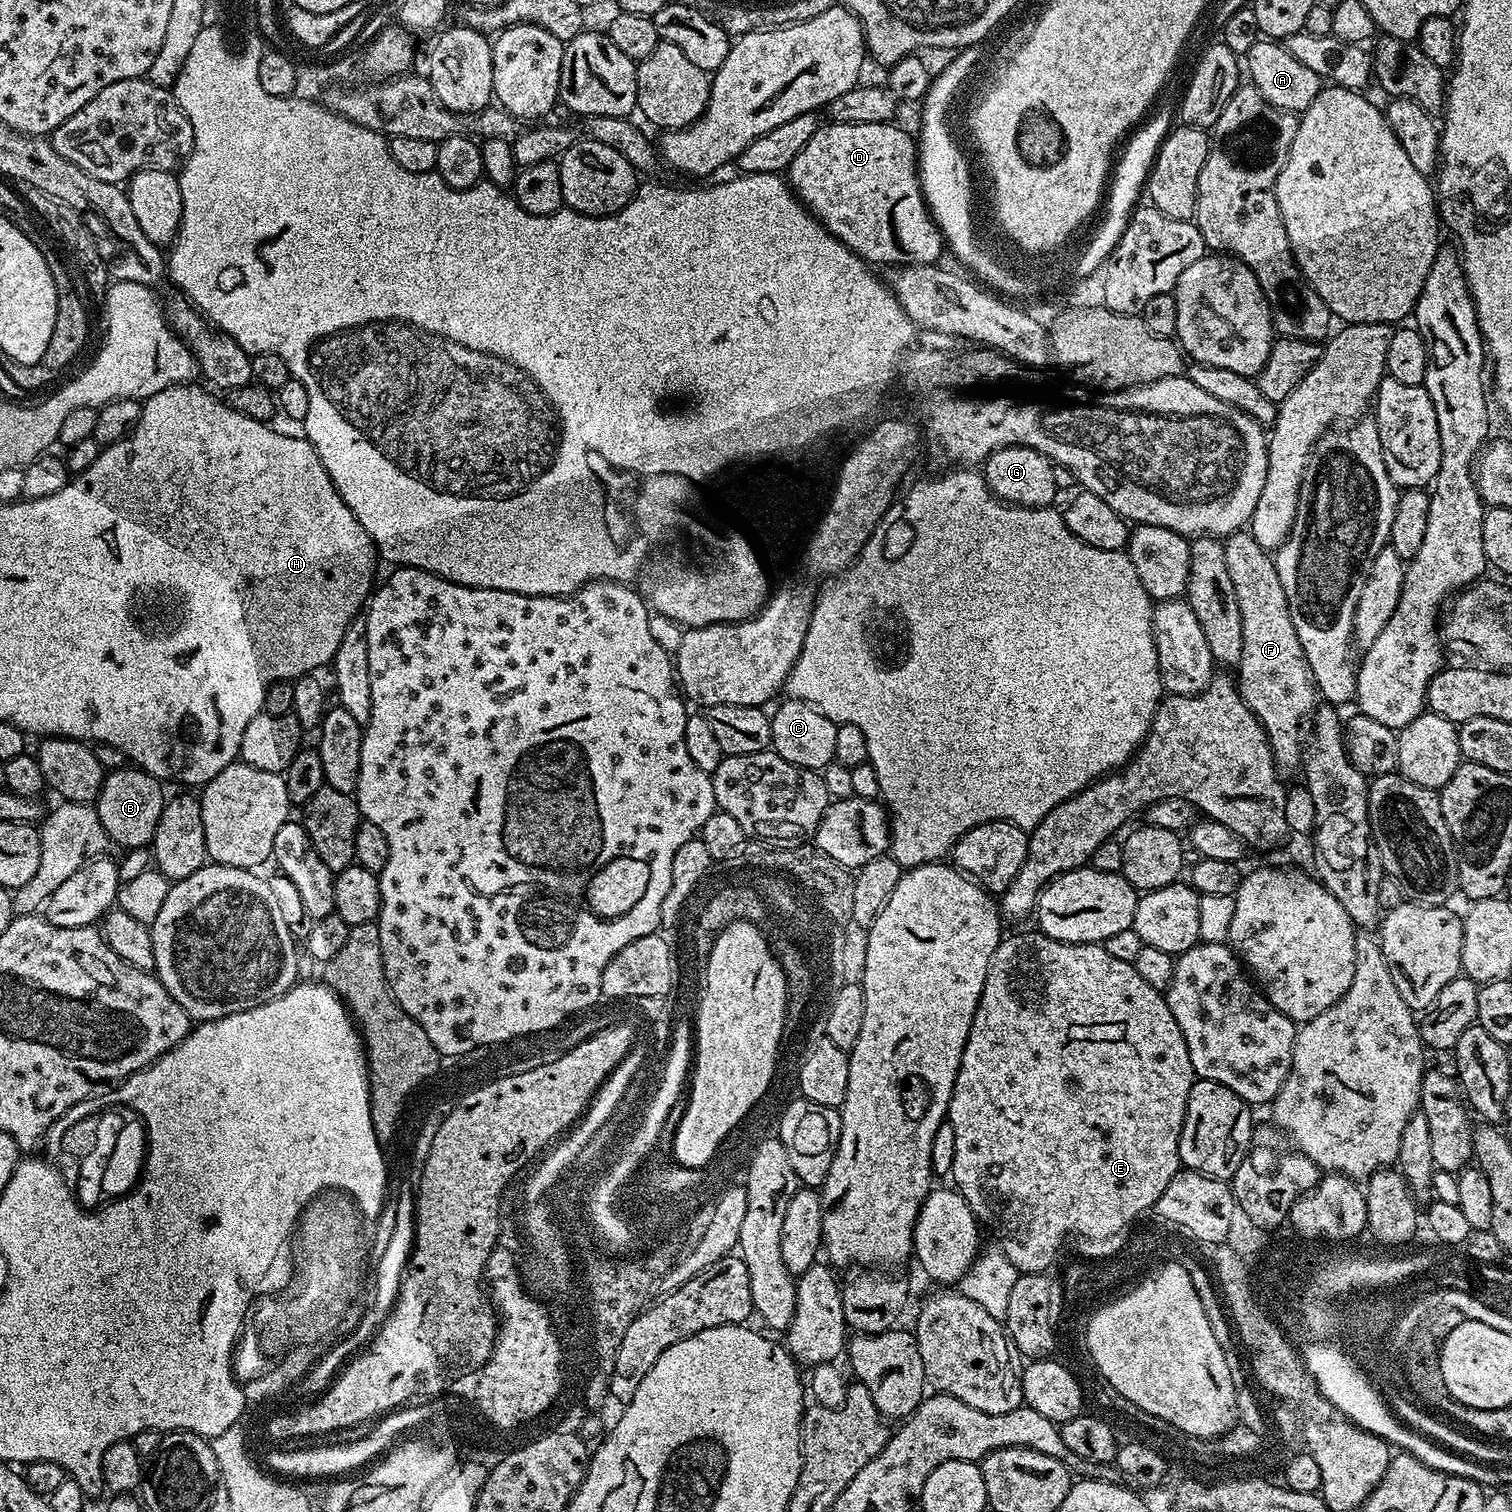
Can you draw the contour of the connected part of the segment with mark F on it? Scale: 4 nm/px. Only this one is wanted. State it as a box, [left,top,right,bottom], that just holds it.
[1223,531,1318,773]

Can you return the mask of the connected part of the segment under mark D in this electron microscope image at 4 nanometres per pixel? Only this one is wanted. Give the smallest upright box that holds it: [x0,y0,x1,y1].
[786,122,946,266]

